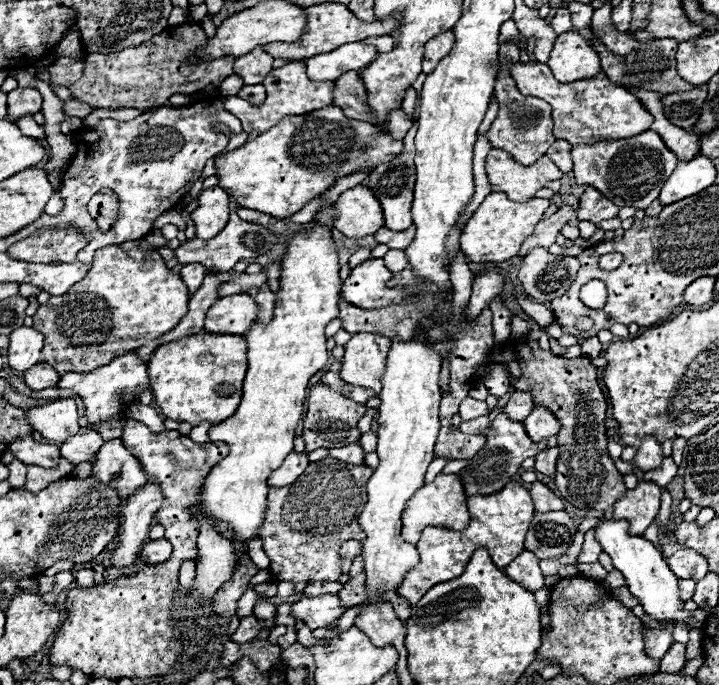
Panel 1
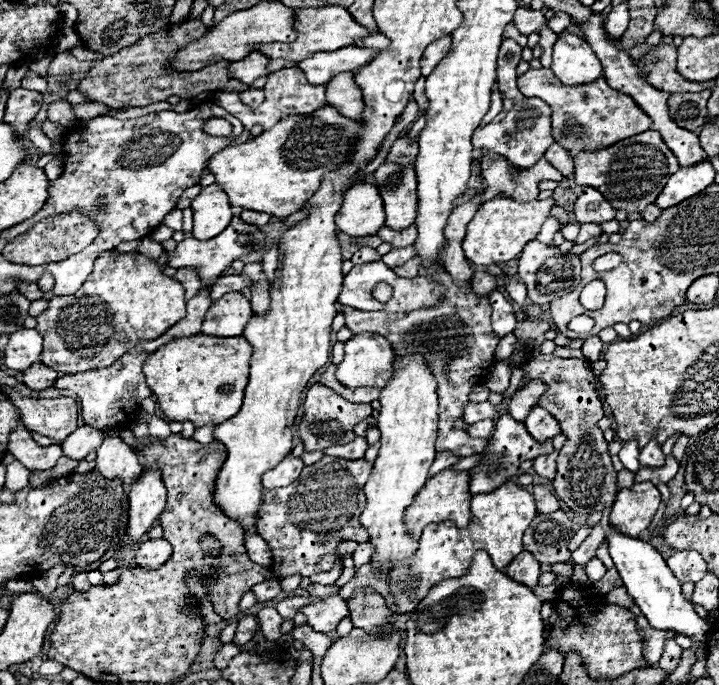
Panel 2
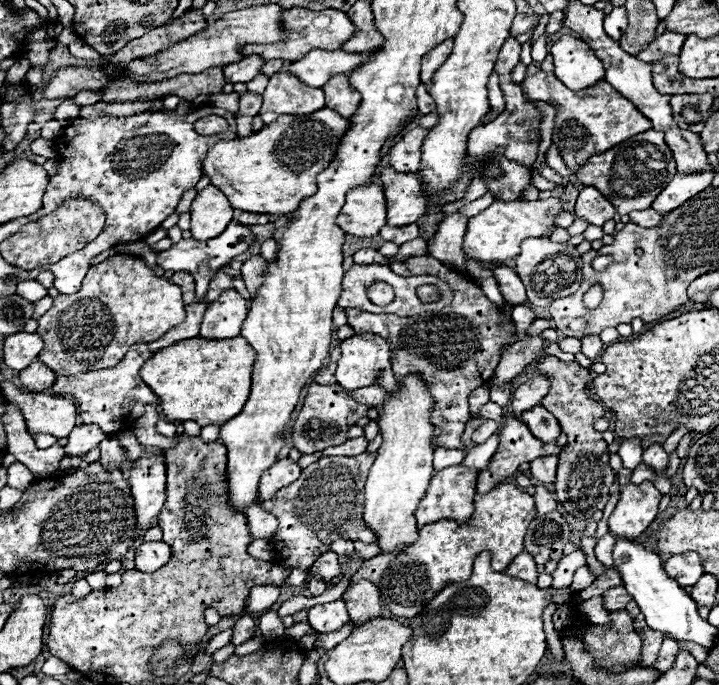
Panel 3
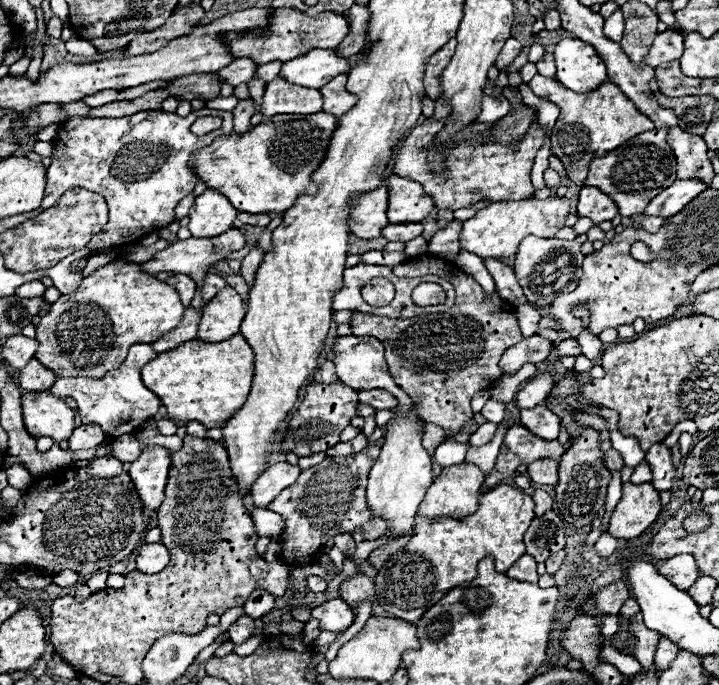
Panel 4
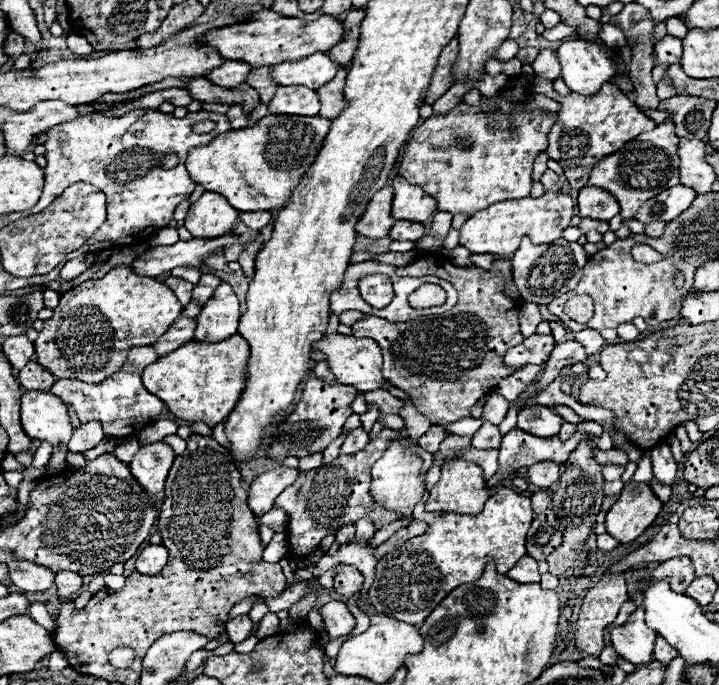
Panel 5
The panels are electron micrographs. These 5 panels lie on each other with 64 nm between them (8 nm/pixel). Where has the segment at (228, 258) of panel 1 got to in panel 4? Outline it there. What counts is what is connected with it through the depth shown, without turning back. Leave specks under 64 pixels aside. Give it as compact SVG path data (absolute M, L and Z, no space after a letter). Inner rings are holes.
M230 228L228 232L224 232L224 234L220 234L220 236L214 236L212 240L192 240L192 238L188 238L188 240L176 240L176 242L172 242L168 248L156 252L152 260L148 260L148 262L142 264L142 268L144 268L148 274L158 274L158 272L184 272L184 274L192 276L194 282L196 282L196 294L194 294L194 300L192 300L190 306L192 306L192 308L202 308L202 306L204 306L202 286L204 286L206 272L208 272L214 264L218 264L220 260L226 260L228 254L242 250L244 244L246 244L246 234L244 234L244 230L240 230L240 228Z

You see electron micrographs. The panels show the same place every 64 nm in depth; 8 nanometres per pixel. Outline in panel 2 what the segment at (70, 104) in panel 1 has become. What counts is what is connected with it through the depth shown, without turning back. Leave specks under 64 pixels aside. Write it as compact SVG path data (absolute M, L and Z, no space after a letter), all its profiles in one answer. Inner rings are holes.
M86 102L86 104L72 104L72 112L74 112L74 116L78 120L96 118L96 116L104 114L106 110L110 110L110 108L104 108L104 104L90 104L90 102Z

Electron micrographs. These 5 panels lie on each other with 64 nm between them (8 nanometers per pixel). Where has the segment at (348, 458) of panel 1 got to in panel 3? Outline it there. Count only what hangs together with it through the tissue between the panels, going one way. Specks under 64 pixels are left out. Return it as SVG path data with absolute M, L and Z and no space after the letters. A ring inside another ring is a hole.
M360 436L360 438L350 438L340 446L330 446L322 454L324 456L358 456L366 452L366 446L368 446L368 440Z

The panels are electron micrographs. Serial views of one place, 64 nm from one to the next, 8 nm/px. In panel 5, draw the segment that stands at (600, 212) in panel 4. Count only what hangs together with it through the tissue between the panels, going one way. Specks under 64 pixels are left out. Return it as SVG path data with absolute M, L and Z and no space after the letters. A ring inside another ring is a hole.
M584 186L580 188L578 196L578 216L580 218L592 218L592 220L610 220L616 214L620 214L620 206L616 204L616 198L602 188Z

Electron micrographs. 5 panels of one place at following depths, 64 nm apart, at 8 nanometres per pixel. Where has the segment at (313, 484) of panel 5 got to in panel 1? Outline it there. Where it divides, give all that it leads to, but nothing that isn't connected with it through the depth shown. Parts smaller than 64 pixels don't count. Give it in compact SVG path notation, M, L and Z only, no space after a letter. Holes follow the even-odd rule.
M322 458L318 462L310 462L302 476L290 486L270 486L268 490L268 508L264 526L260 528L260 536L264 540L264 552L270 558L270 572L278 582L336 582L340 578L340 562L336 562L340 544L344 540L364 542L364 532L356 522L356 516L364 510L366 504L366 482L372 476L368 466L344 464L334 458Z

